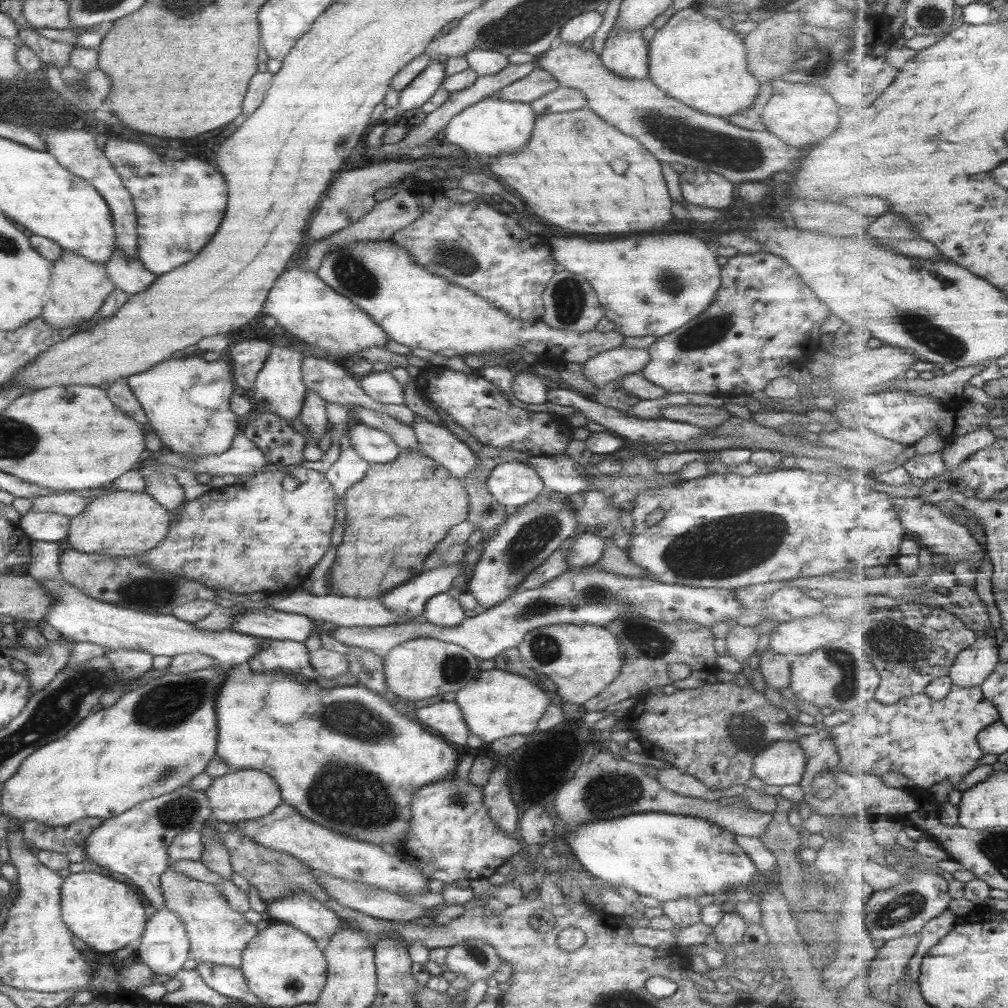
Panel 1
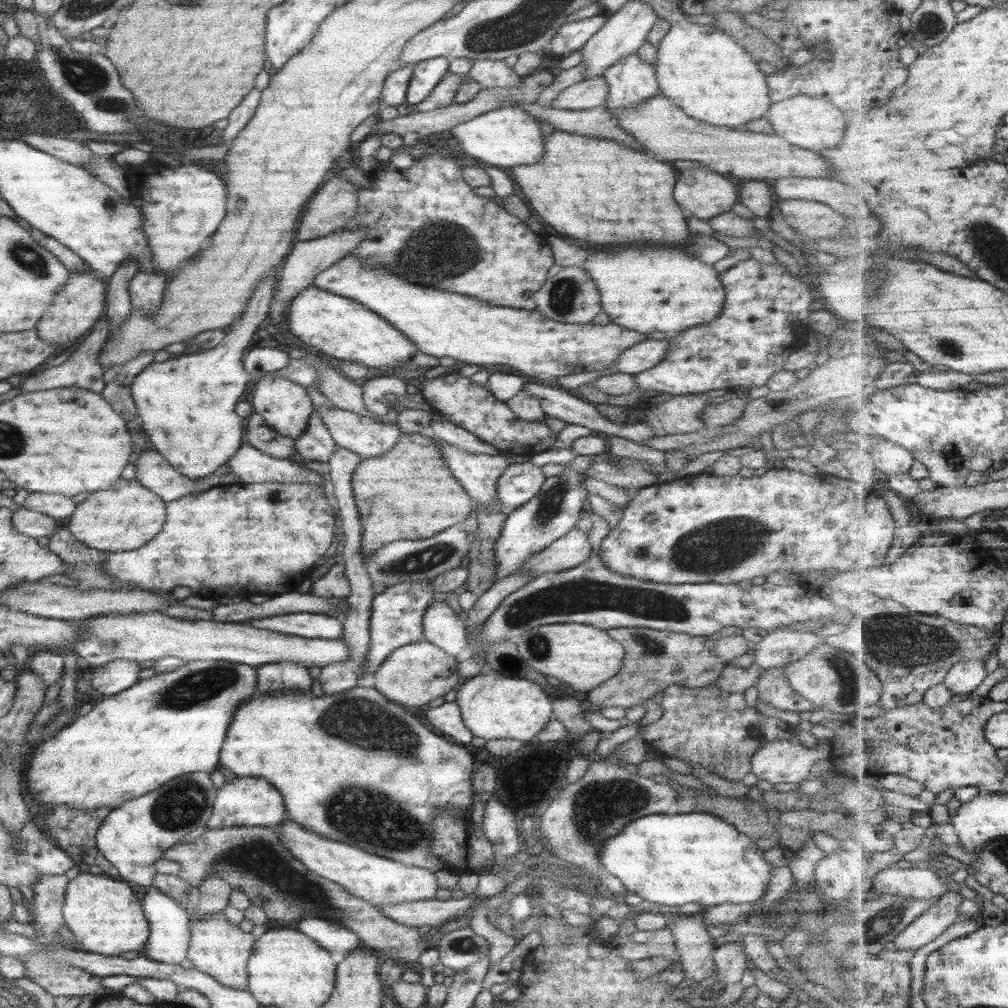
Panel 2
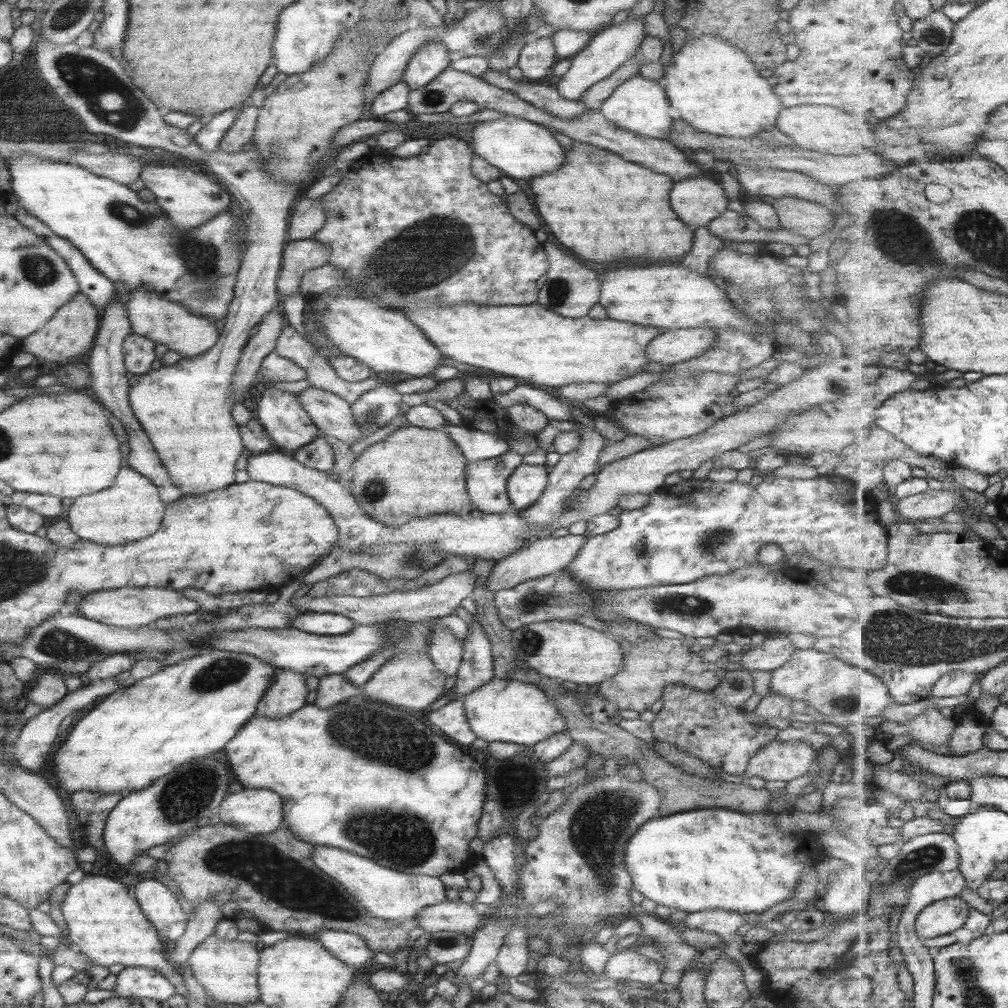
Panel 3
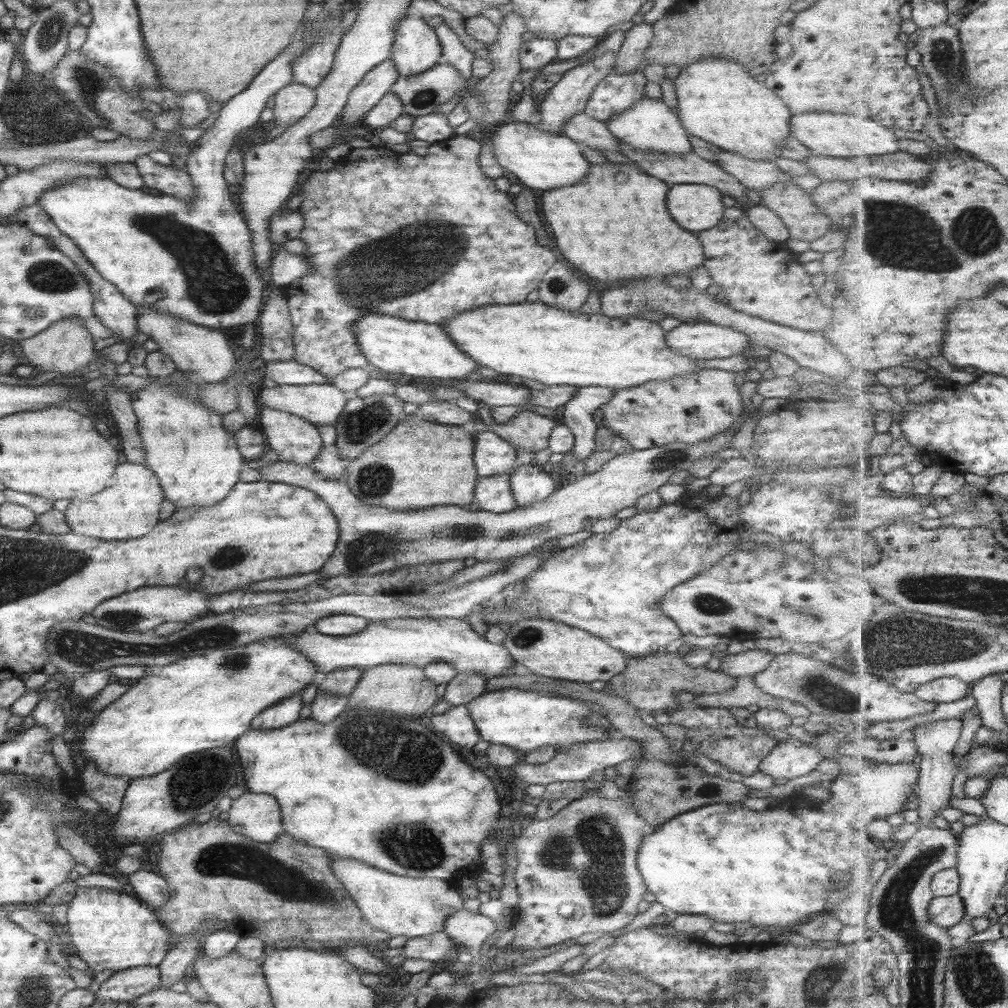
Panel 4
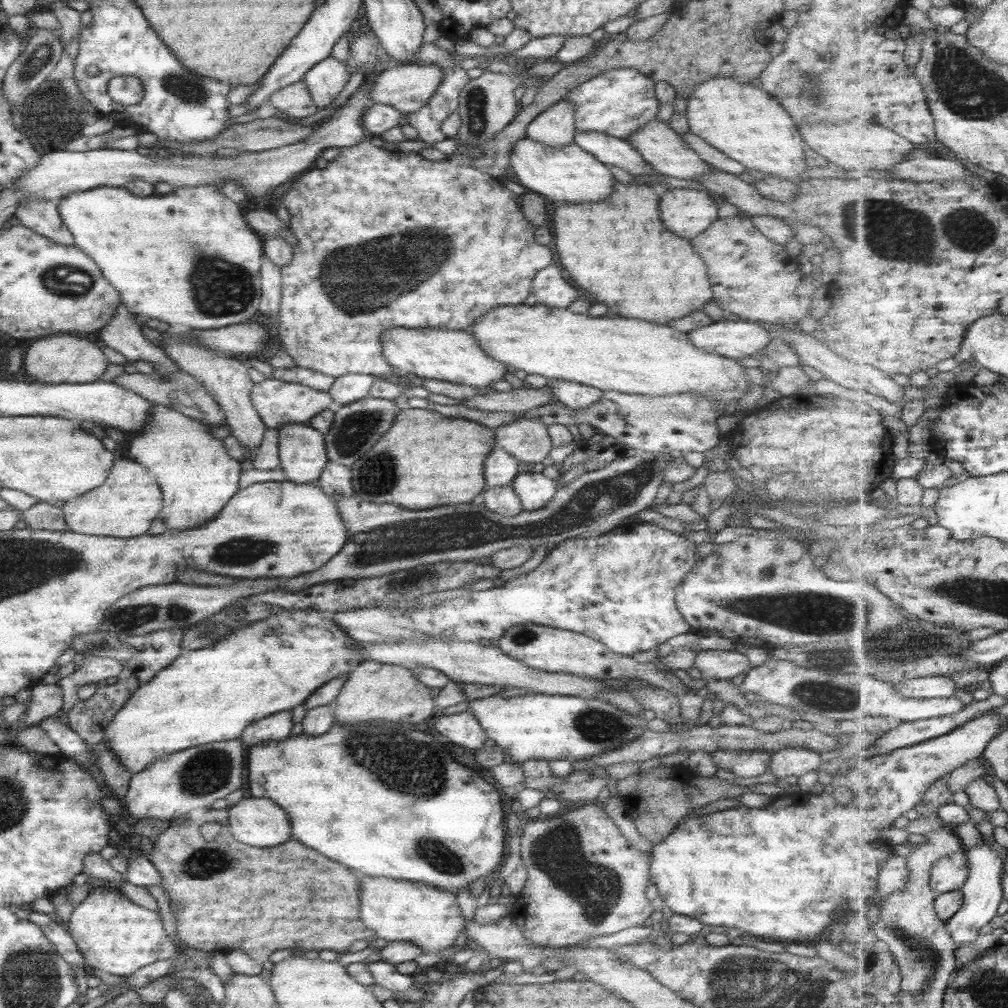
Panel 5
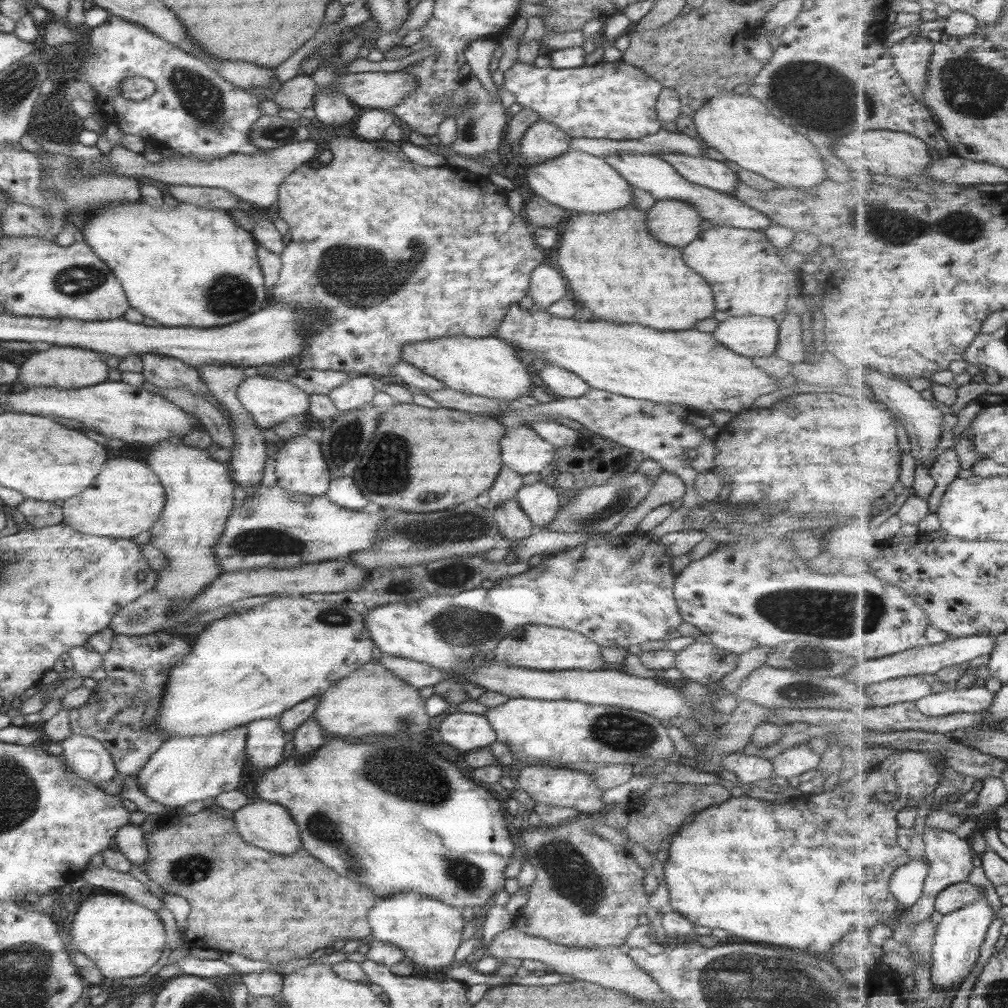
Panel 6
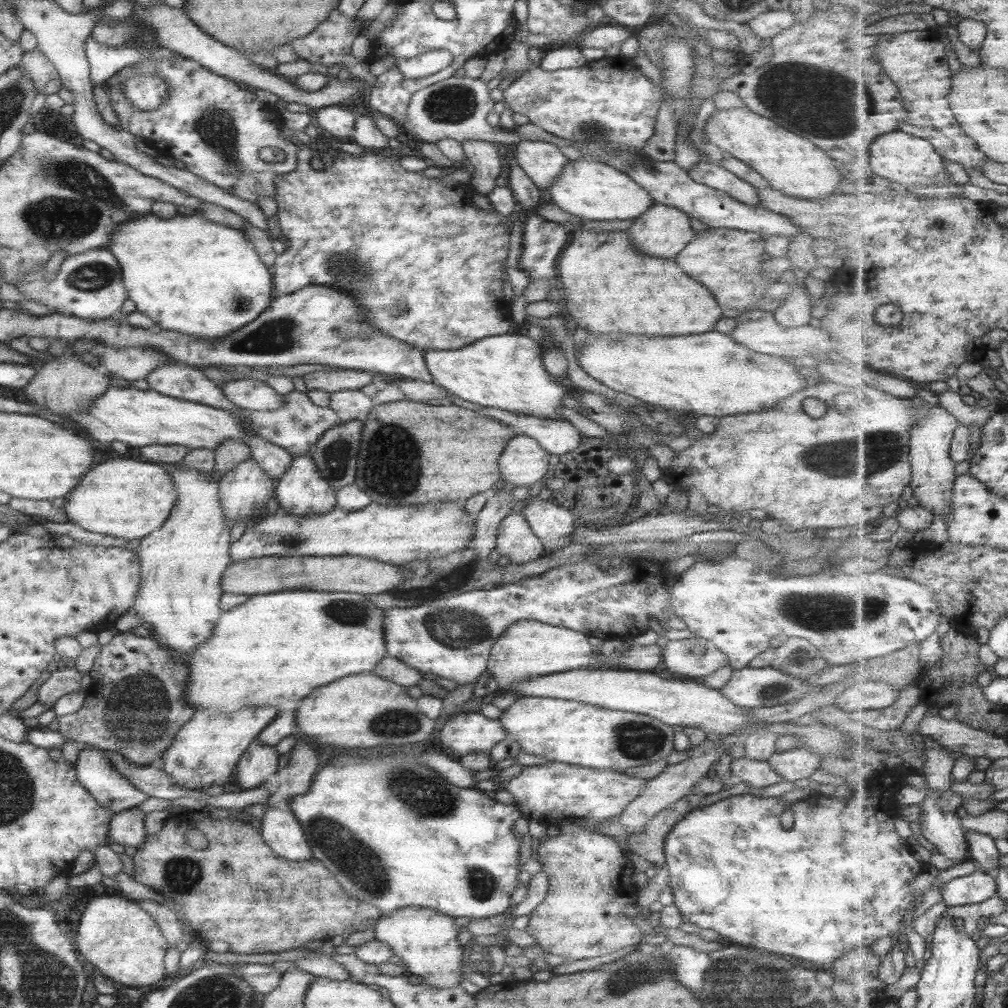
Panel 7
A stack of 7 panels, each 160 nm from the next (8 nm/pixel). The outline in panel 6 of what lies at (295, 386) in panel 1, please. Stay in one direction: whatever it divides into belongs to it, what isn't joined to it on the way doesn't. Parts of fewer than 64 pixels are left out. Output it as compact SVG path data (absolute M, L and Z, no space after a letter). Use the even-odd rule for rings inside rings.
M298 434L278 448L275 454L274 472L276 486L289 495L324 496L330 480L319 443L313 442L305 434Z

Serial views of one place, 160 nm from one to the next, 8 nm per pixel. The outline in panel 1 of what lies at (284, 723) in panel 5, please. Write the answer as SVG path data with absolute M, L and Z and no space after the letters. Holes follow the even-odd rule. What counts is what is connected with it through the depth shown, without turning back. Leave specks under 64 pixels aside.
M262 638L260 651L247 662L250 672L291 673L312 680L315 674L309 664L308 650L305 647L301 642Z

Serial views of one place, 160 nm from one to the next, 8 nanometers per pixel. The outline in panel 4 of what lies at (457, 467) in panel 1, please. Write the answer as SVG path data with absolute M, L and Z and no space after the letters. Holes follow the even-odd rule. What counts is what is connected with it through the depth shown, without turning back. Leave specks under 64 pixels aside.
M510 474L477 478L473 487L473 502L477 502L478 509L491 513L503 513L516 508L509 490Z

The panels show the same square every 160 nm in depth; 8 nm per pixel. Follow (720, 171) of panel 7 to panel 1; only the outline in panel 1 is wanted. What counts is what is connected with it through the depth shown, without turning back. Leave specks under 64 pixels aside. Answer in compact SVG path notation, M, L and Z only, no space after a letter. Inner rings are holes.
M611 28L598 57L601 66L619 78L643 80L648 78L647 49L641 32L617 33Z

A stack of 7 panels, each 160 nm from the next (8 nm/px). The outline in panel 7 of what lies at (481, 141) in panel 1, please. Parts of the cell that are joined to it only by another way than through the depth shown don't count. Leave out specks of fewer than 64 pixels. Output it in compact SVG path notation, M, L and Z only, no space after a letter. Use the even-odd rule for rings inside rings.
M581 158L565 163L561 174L546 190L555 206L583 220L629 220L655 203L652 196L628 174L607 163L587 162Z

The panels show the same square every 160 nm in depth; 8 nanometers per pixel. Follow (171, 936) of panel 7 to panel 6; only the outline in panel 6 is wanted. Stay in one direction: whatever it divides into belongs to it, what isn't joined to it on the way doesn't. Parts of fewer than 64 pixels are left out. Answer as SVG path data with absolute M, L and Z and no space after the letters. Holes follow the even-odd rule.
M87 865L85 871L82 871L80 880L89 888L102 888L121 894L125 899L144 906L147 910L155 912L163 908L162 900L149 893L148 888L128 872L119 872L105 865L96 868Z

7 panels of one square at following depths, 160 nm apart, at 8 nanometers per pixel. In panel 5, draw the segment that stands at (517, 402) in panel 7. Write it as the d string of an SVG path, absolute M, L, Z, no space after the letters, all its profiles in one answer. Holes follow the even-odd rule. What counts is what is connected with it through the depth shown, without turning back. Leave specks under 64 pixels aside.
M390 328L380 334L382 349L381 354L385 359L385 362L389 363L389 366L397 370L398 374L415 374L419 378L427 380L440 380L450 382L453 384L460 384L461 386L470 386L471 388L478 388L478 390L493 390L498 380L502 380L508 369L504 364L497 362L494 358L491 358L488 354L485 354L481 347L474 340L471 333L467 331L459 330L445 330L445 329L409 329Z

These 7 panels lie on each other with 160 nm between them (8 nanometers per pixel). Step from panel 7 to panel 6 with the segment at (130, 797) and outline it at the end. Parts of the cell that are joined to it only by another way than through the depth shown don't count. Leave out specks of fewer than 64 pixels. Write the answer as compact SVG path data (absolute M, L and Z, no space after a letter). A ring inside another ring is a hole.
M70 734L59 745L63 750L60 757L77 778L90 782L109 796L121 792L123 776L116 771L112 756L99 740Z

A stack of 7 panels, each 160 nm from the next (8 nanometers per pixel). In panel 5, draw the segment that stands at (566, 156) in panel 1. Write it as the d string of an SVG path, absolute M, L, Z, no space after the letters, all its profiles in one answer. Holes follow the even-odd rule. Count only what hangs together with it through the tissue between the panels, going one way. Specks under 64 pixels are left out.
M614 181L613 192L609 198L599 204L561 204L553 210L553 216L549 216L549 220L553 222L553 246L555 246L555 254L559 260L560 268L565 270L565 274L573 280L573 284L577 286L578 290L587 296L593 298L593 302L604 304L609 314L617 314L617 317L635 318L637 320L644 320L645 322L653 322L659 325L668 324L669 320L678 320L694 310L700 310L704 304L712 300L712 289L710 288L709 279L705 270L704 262L698 257L698 254L691 249L691 244L688 240L683 240L670 232L667 232L659 220L658 198L655 196L652 186L643 185L642 183L635 183L632 185L625 185Z

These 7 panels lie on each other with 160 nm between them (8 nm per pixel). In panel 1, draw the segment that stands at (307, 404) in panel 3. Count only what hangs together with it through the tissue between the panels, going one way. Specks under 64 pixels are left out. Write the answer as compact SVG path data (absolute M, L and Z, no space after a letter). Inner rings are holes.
M353 423L348 424L346 435L349 437L351 449L369 465L393 462L399 454L399 448L382 430L361 423Z

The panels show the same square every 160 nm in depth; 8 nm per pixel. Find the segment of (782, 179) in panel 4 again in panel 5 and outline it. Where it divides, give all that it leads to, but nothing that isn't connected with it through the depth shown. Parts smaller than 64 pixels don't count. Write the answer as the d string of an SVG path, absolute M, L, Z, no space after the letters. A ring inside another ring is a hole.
M689 131L678 135L681 137L681 140L709 166L721 172L734 174L736 177L743 173L743 166L727 158L725 154L719 152L715 147L709 146L708 142L701 140L698 136L691 134Z

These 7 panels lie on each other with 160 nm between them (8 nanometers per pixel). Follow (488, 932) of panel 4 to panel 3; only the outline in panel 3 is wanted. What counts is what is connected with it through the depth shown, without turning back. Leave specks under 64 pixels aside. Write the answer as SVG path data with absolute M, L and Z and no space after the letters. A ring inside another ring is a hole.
M458 899L426 906L415 917L415 927L424 933L449 932L469 938L481 929L483 922L484 918L477 914L472 904Z

